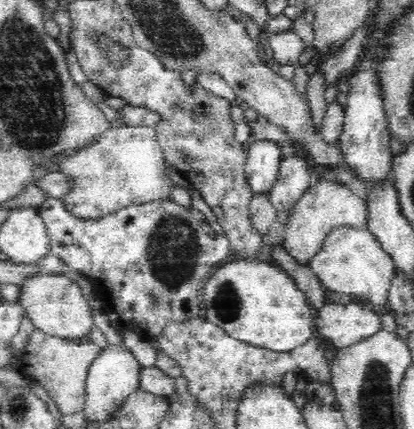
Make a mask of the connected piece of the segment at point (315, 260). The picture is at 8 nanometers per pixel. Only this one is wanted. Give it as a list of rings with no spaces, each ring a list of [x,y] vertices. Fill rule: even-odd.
[[[336,223],[334,227],[330,227],[326,237],[322,239],[322,245],[308,264],[326,290],[347,293],[374,306],[388,303],[387,295],[395,263],[377,236],[367,227]]]

